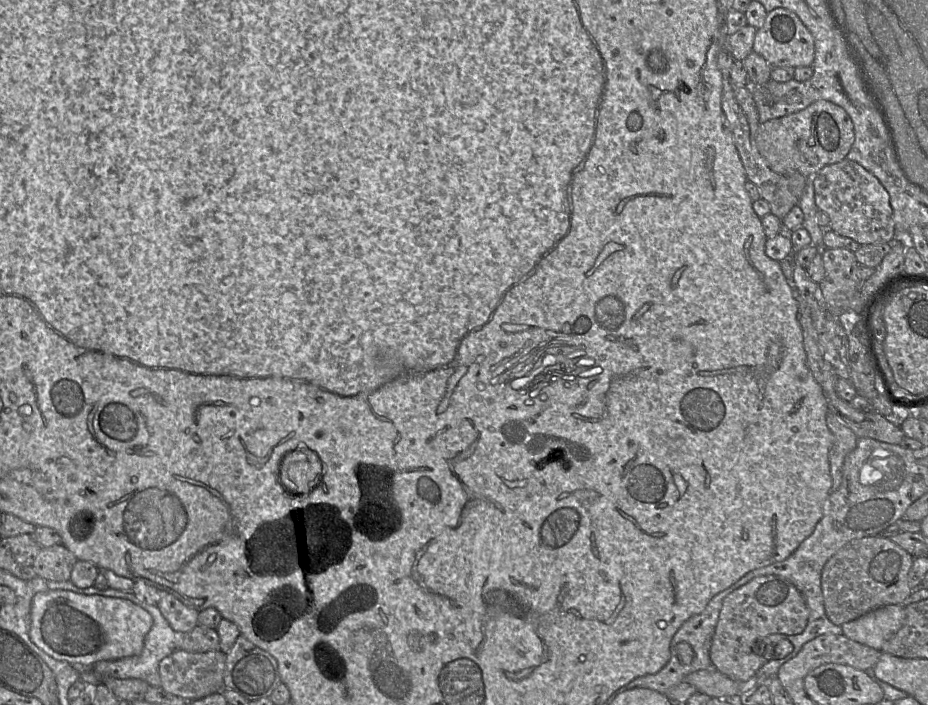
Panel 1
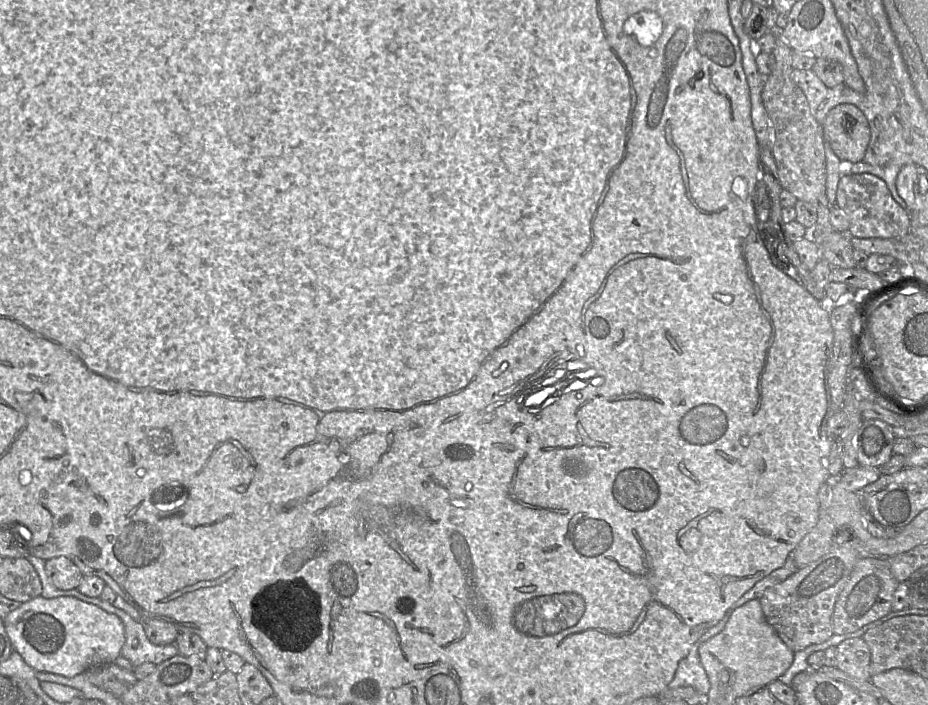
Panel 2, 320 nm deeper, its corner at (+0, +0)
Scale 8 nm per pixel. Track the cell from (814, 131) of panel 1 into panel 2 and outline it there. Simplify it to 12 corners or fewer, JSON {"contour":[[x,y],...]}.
{"contour":[[854,104],[832,108],[823,136],[840,160],[860,162],[871,138]]}

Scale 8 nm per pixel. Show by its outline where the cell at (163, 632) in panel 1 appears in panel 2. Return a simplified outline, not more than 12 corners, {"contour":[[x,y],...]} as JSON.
{"contour":[[77,588],[73,596],[115,614],[125,627],[121,655],[133,668],[146,662],[159,665],[178,654],[176,644],[153,644],[142,621]]}

